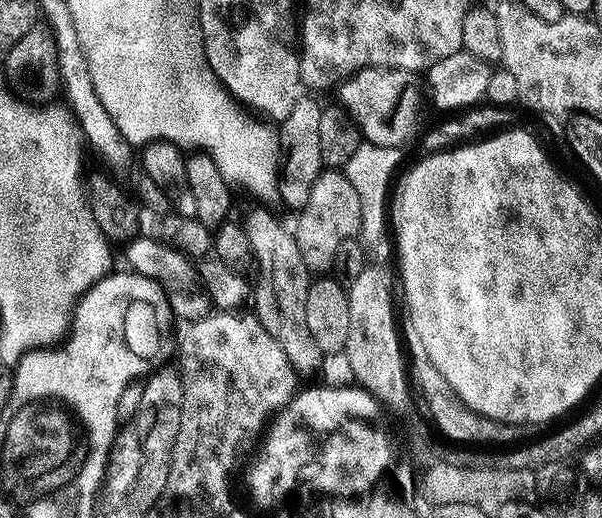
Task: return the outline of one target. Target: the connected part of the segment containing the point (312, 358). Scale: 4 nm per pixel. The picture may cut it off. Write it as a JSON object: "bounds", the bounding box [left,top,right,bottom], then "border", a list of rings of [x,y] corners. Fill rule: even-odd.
{"bounds":[242,206,325,375],"border":[[[256,206],[257,208],[248,212],[245,220],[242,221],[243,231],[246,236],[248,253],[250,261],[253,260],[255,266],[255,278],[252,283],[251,305],[254,307],[255,318],[263,328],[280,344],[282,352],[289,360],[290,366],[294,368],[296,375],[311,374],[318,370],[321,362],[325,360],[319,347],[314,343],[313,336],[306,327],[305,315],[305,297],[308,295],[308,288],[311,283],[311,274],[304,266],[301,260],[301,254],[297,249],[294,235],[268,211],[265,206]]]}

